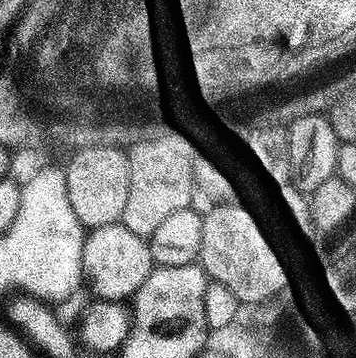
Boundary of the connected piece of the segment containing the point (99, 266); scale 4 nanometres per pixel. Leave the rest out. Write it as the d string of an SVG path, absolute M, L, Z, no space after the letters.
M123 224L99 226L85 237L82 252L82 274L86 286L93 290L95 297L109 302L128 300L150 276L154 263L147 241L126 229Z

